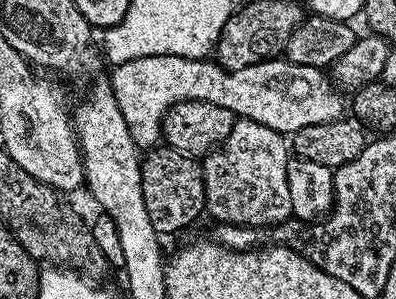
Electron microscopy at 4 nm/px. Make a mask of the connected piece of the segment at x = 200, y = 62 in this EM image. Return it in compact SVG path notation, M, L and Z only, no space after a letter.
M158 55L116 63L110 70L109 86L121 109L121 117L125 117L125 125L129 125L135 146L140 149L154 148L160 142L167 111L181 101L209 101L213 105L229 107L237 117L269 125L269 129L284 137L305 129L305 125L332 123L345 115L344 92L320 68L297 65L286 57L226 71L218 61L210 58Z

